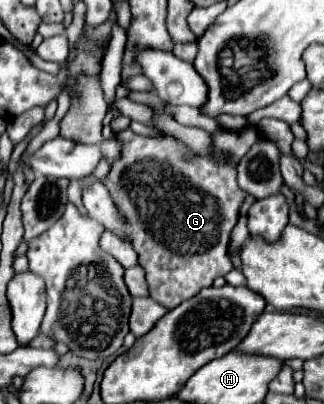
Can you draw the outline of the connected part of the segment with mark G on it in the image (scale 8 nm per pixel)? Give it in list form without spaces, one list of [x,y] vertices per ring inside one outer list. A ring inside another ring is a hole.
[[[245,126],[241,130],[219,128],[211,132],[211,154],[205,156],[193,152],[179,138],[163,130],[159,130],[159,136],[139,136],[131,130],[123,130],[117,134],[117,140],[123,144],[123,150],[119,160],[113,162],[111,172],[105,178],[105,186],[113,194],[113,202],[125,218],[131,244],[139,254],[139,264],[147,272],[151,298],[173,310],[181,302],[197,296],[199,290],[213,286],[217,276],[225,276],[233,270],[227,250],[231,230],[239,218],[239,208],[247,196],[247,192],[237,184],[235,164],[251,150],[251,146],[267,138],[253,126]],[[217,154],[223,154],[225,160],[217,160]]]

